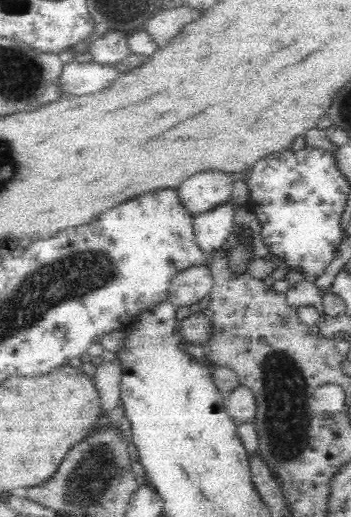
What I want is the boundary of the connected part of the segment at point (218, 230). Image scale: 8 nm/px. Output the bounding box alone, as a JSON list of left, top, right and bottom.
[193,203,237,257]

